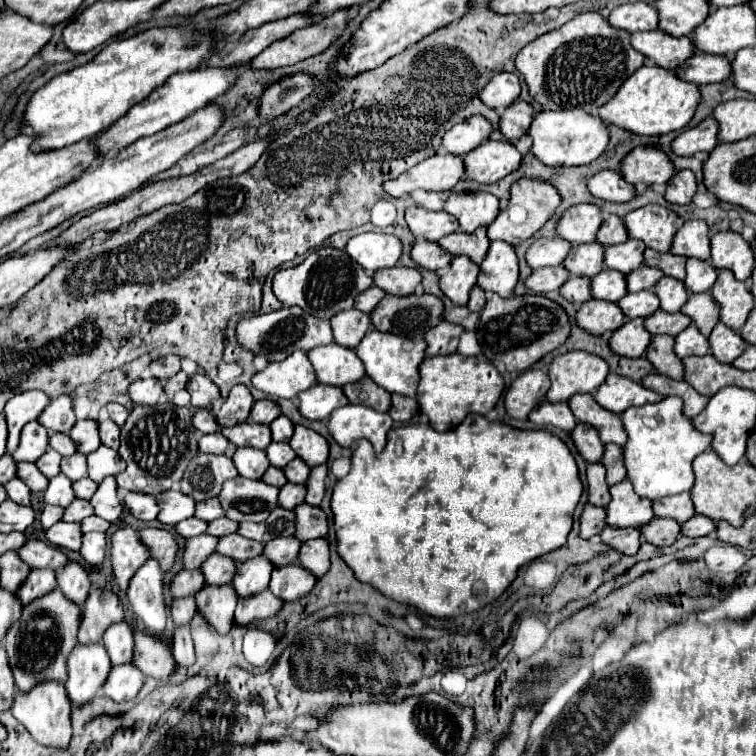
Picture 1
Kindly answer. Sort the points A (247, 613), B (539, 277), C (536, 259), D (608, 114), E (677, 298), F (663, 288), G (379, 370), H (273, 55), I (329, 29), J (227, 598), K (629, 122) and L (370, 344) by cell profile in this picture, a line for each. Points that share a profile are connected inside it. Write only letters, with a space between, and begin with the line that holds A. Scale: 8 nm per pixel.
A
B
C
D K
E F
G L
H I
J

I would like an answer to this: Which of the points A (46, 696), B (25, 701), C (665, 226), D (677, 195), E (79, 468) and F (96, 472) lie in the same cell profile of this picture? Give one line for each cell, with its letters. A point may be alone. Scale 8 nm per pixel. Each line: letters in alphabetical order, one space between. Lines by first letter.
A B
C
D
E
F

